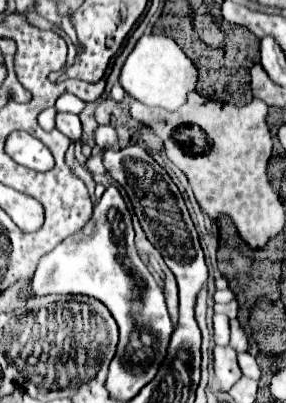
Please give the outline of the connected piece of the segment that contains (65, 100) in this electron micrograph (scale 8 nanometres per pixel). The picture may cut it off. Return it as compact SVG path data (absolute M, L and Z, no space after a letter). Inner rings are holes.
M71 93L61 95L57 99L57 103L55 103L55 109L57 111L67 111L67 113L75 113L75 115L79 115L83 111L83 107L85 107L85 103L79 97L71 95Z

